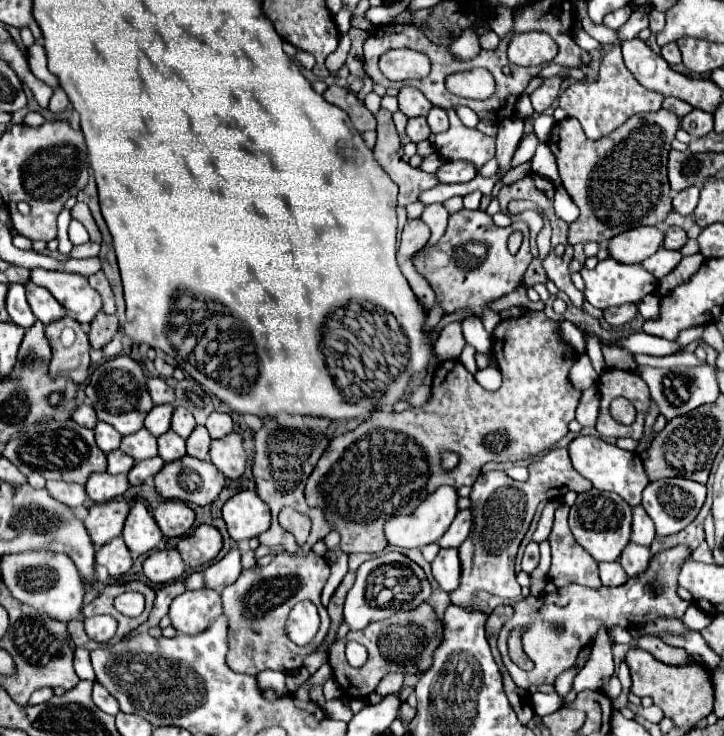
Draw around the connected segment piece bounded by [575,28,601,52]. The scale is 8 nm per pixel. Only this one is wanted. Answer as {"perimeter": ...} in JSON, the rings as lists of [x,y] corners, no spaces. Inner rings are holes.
{"perimeter":[[[583,28],[577,32],[575,42],[577,42],[583,50],[587,50],[587,52],[591,52],[591,50],[595,50],[595,48],[601,48],[601,44],[599,44],[595,38],[591,38]]]}

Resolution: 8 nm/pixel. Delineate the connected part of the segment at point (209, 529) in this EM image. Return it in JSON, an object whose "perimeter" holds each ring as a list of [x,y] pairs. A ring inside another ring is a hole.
{"perimeter":[[[209,524],[197,526],[191,536],[181,538],[177,544],[183,562],[191,568],[199,568],[213,562],[221,552],[221,548],[223,548],[223,538],[219,530]]]}

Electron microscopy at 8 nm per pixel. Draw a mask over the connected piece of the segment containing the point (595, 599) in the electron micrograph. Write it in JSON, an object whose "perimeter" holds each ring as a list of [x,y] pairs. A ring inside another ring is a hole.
{"perimeter":[[[675,546],[671,550],[663,550],[653,556],[653,562],[645,574],[641,574],[639,578],[629,578],[629,582],[619,588],[601,586],[599,590],[591,590],[579,584],[571,584],[559,588],[555,594],[527,596],[521,602],[517,602],[513,606],[515,614],[501,628],[497,642],[499,652],[503,656],[503,664],[513,676],[515,684],[523,690],[529,690],[529,684],[553,684],[563,670],[573,666],[579,650],[593,644],[599,626],[629,628],[633,624],[647,624],[657,618],[681,618],[681,614],[691,606],[691,602],[681,600],[675,588],[677,588],[677,574],[687,556],[691,556],[687,546]],[[555,622],[559,622],[563,630],[557,632]],[[517,626],[527,628],[527,632],[523,634],[523,648],[525,654],[535,662],[535,668],[531,672],[523,672],[521,668],[517,668],[507,654],[507,634]]]}

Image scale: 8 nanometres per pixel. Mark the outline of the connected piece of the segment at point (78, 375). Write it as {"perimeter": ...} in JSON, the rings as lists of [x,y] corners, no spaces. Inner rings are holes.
{"perimeter":[[[71,316],[61,318],[59,322],[51,322],[45,328],[47,340],[53,350],[53,358],[49,364],[51,376],[69,376],[73,382],[83,382],[89,376],[89,340],[85,338],[85,332],[81,330],[81,324],[75,322]],[[65,328],[71,328],[75,332],[75,338],[69,346],[61,340],[61,334]]]}

